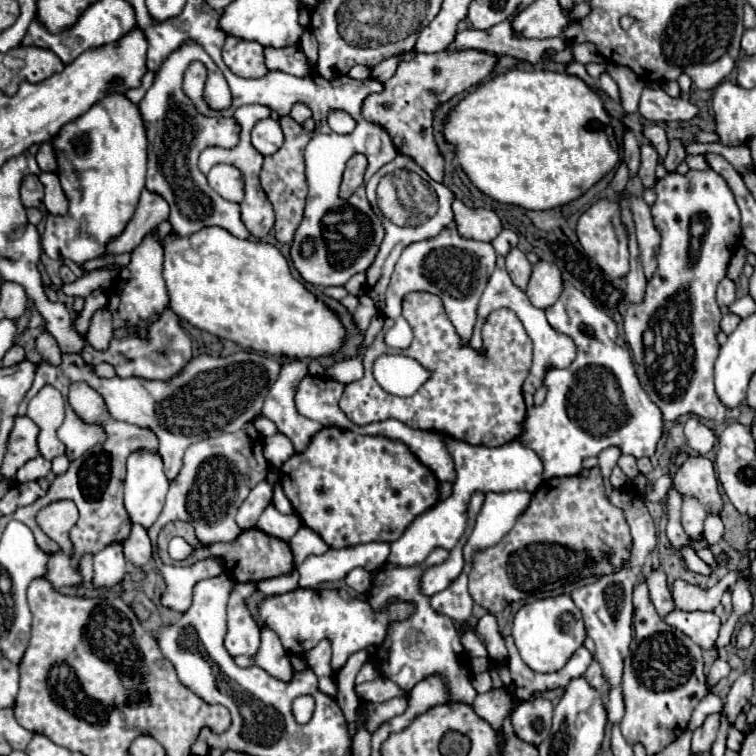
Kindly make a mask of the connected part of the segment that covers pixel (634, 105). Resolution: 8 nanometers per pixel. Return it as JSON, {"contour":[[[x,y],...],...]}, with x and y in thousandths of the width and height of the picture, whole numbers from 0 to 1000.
{"contour":[[[804,85],[804,98],[815,106],[823,127],[823,143],[831,151],[844,151],[844,132],[852,116],[852,108],[833,95],[833,90],[823,90],[817,85]]]}

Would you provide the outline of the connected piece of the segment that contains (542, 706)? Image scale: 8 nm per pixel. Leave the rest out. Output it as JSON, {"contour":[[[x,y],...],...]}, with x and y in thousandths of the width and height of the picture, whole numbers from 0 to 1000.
{"contour":[[[720,923],[693,929],[677,942],[680,968],[693,981],[706,987],[712,987],[728,971],[728,958],[730,958],[730,929]]]}

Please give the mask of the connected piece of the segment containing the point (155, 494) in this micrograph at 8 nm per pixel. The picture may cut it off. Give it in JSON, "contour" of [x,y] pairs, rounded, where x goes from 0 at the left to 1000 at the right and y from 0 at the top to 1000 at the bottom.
{"contour":[[[177,598],[169,606],[169,627],[164,635],[164,672],[175,690],[198,698],[214,677],[217,659],[222,651],[222,635],[214,624],[214,606],[204,598]]]}

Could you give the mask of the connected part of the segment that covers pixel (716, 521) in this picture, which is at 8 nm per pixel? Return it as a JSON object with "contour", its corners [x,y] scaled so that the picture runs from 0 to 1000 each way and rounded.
{"contour":[[[938,680],[931,690],[931,710],[935,718],[946,720],[956,710],[958,700],[952,684]]]}

